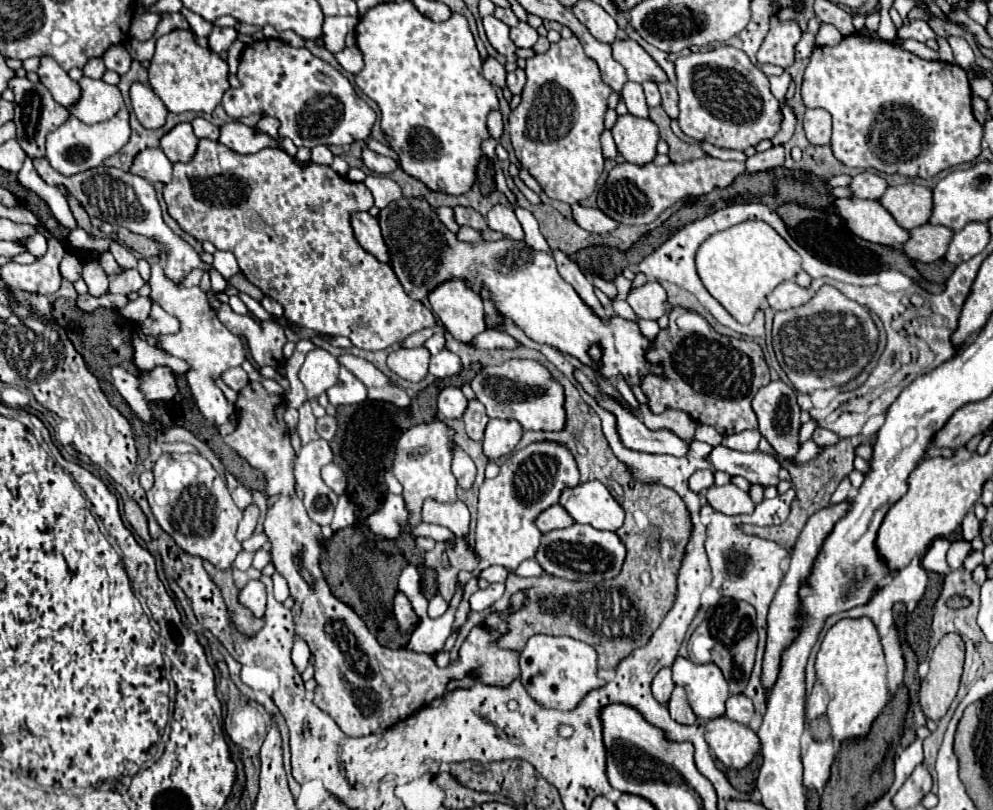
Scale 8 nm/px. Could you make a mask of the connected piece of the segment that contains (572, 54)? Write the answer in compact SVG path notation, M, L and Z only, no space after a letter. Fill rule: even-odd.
M576 37L560 39L558 43L552 43L546 53L534 55L526 61L526 87L522 91L520 105L510 113L510 139L522 169L526 169L538 181L548 197L572 205L592 195L604 167L600 135L604 131L604 115L610 93L612 89L600 81L596 61L584 53Z

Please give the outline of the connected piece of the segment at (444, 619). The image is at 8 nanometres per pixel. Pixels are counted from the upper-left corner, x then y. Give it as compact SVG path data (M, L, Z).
M456 589L448 611L438 619L420 621L420 625L412 633L412 639L406 645L406 649L416 651L416 653L430 653L430 655L442 651L446 639L450 637L452 623L454 623L454 613L456 613L460 601L462 601L462 589Z

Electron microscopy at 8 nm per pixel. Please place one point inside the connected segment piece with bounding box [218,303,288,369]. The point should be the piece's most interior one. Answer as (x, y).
(266, 339)

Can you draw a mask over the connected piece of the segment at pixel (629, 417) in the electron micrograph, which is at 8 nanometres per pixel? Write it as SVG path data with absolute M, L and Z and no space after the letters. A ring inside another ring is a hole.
M580 365L576 369L576 379L582 383L582 387L594 395L598 399L598 403L612 411L616 415L616 421L618 421L618 433L620 433L620 439L622 443L628 447L628 449L634 449L634 451L644 451L644 453L670 453L670 455L676 455L676 457L684 457L688 453L688 447L690 443L680 439L678 435L674 435L672 431L668 429L658 429L658 431L652 431L648 429L640 417L636 417L634 413L630 413L626 407L622 407L618 401L614 399L608 399L604 397L594 379L590 375L584 373L584 367Z

